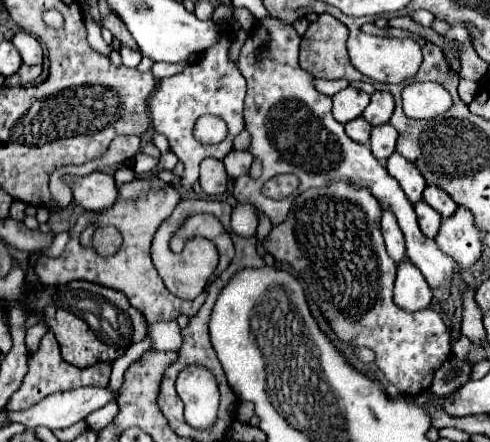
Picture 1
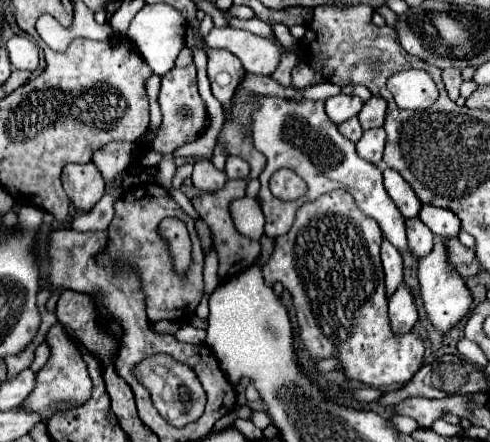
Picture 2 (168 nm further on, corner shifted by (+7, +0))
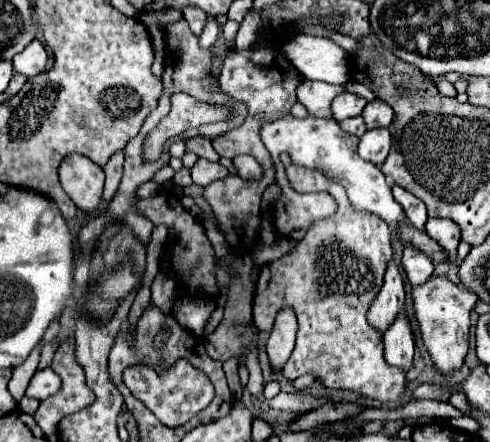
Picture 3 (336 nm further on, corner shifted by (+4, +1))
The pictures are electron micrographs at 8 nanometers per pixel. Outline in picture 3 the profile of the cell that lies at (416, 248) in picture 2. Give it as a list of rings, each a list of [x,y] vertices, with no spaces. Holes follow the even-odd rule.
[[[406,244],[404,246],[404,256],[402,256],[402,266],[408,274],[408,280],[412,286],[418,286],[418,284],[424,284],[432,272],[434,272],[434,266],[432,266],[432,260],[416,246],[412,244]]]

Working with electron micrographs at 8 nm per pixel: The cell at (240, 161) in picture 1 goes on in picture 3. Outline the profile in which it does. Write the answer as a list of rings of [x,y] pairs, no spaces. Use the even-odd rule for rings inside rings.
[[[236,156],[234,160],[236,174],[244,180],[260,180],[262,178],[262,168],[252,156]]]

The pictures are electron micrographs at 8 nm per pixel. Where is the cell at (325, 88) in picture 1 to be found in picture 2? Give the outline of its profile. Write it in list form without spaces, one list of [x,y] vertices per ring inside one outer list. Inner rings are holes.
[[[297,65],[297,67],[293,69],[291,75],[293,75],[293,85],[295,85],[297,89],[307,87],[307,85],[315,79],[315,73],[311,71],[309,65]]]

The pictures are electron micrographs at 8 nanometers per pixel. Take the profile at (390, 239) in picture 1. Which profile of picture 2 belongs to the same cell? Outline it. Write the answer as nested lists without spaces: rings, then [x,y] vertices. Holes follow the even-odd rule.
[[[383,239],[381,245],[381,261],[383,261],[383,269],[385,269],[385,283],[387,283],[387,299],[397,291],[397,287],[403,283],[403,261],[399,251],[387,241]]]

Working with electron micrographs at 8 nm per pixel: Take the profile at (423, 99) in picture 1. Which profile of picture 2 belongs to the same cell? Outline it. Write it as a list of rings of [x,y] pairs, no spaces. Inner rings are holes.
[[[415,69],[401,71],[389,77],[387,89],[391,91],[395,103],[401,109],[413,109],[413,111],[431,107],[439,97],[439,91],[429,73]]]

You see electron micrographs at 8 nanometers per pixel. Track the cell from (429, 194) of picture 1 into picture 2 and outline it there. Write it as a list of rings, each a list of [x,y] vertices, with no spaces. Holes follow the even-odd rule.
[[[423,205],[419,219],[433,231],[433,235],[443,237],[443,239],[457,237],[459,229],[461,229],[461,221],[455,213],[449,213],[445,209],[439,209],[433,205]]]

